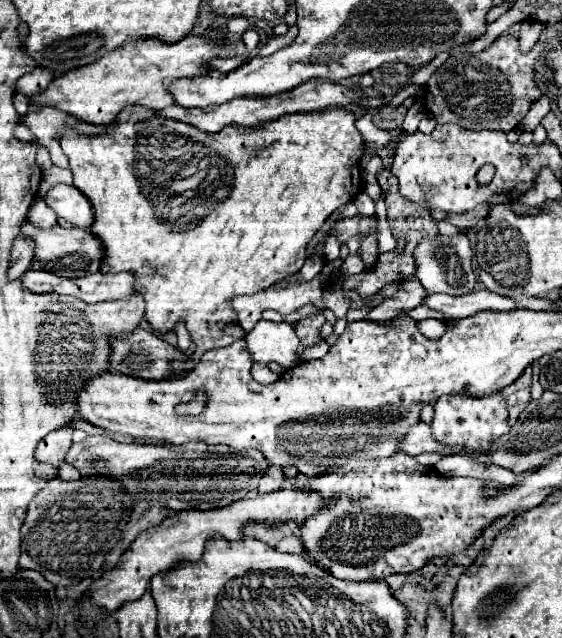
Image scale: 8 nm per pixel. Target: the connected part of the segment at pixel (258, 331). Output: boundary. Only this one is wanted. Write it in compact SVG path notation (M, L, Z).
M260 320L248 334L246 334L246 348L250 352L252 362L256 364L270 364L276 362L284 370L292 368L298 360L298 336L294 328L286 322L268 322Z

